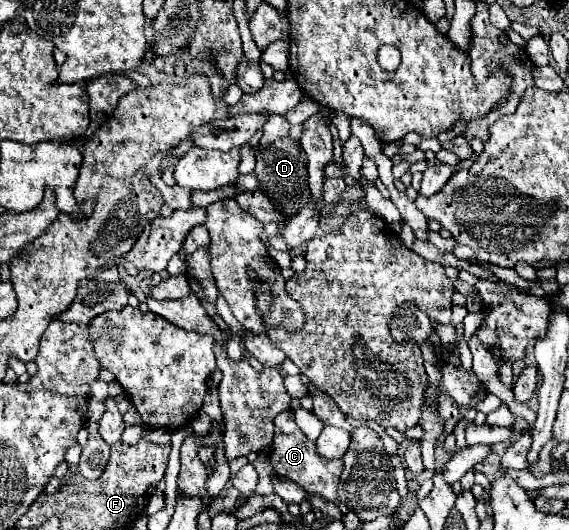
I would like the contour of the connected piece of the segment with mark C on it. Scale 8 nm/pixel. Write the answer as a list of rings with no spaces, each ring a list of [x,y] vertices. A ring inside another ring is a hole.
[[[280,412],[274,420],[274,438],[272,438],[272,452],[270,452],[270,462],[274,466],[274,474],[278,478],[288,478],[302,486],[308,494],[322,496],[326,500],[338,502],[338,482],[340,474],[344,468],[342,460],[328,460],[316,452],[316,444],[310,442],[302,430],[294,422],[292,412]]]

